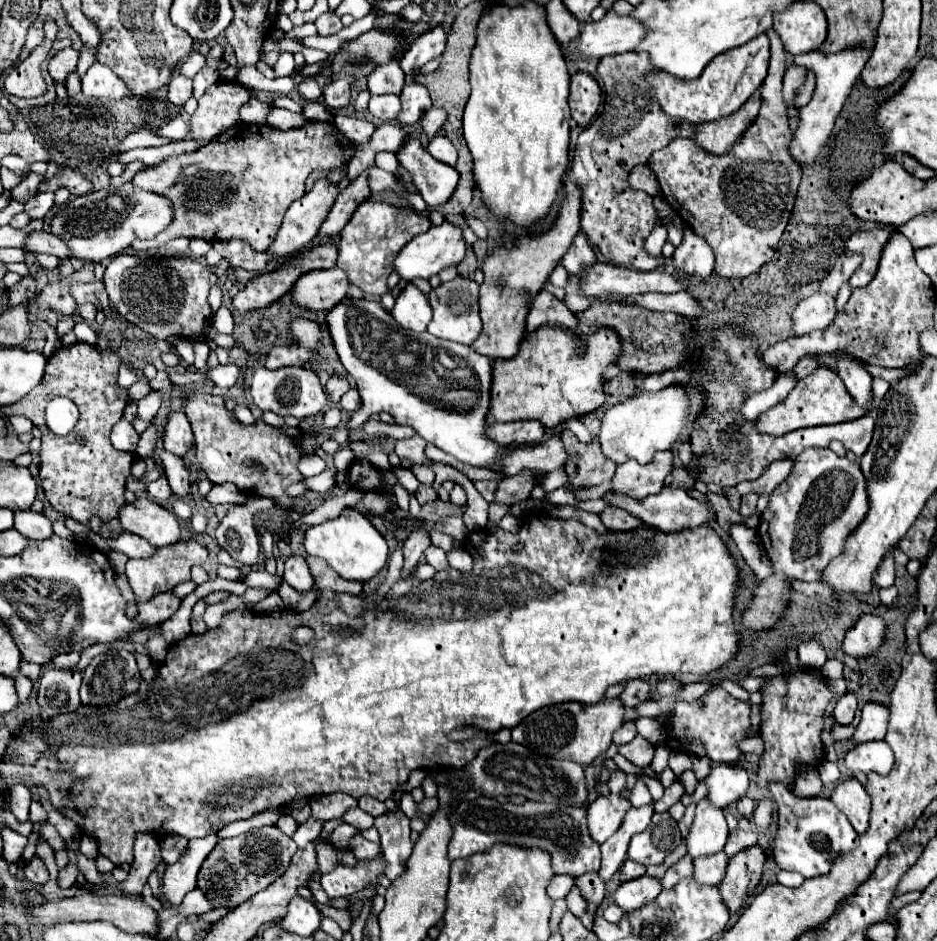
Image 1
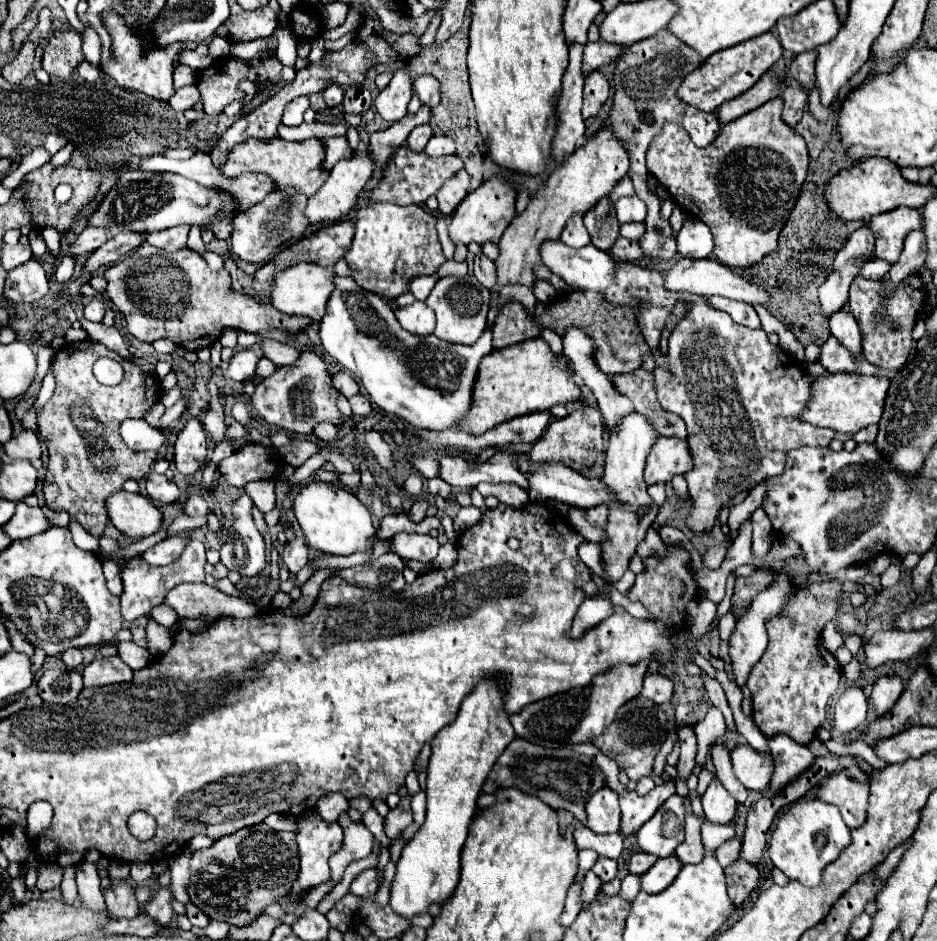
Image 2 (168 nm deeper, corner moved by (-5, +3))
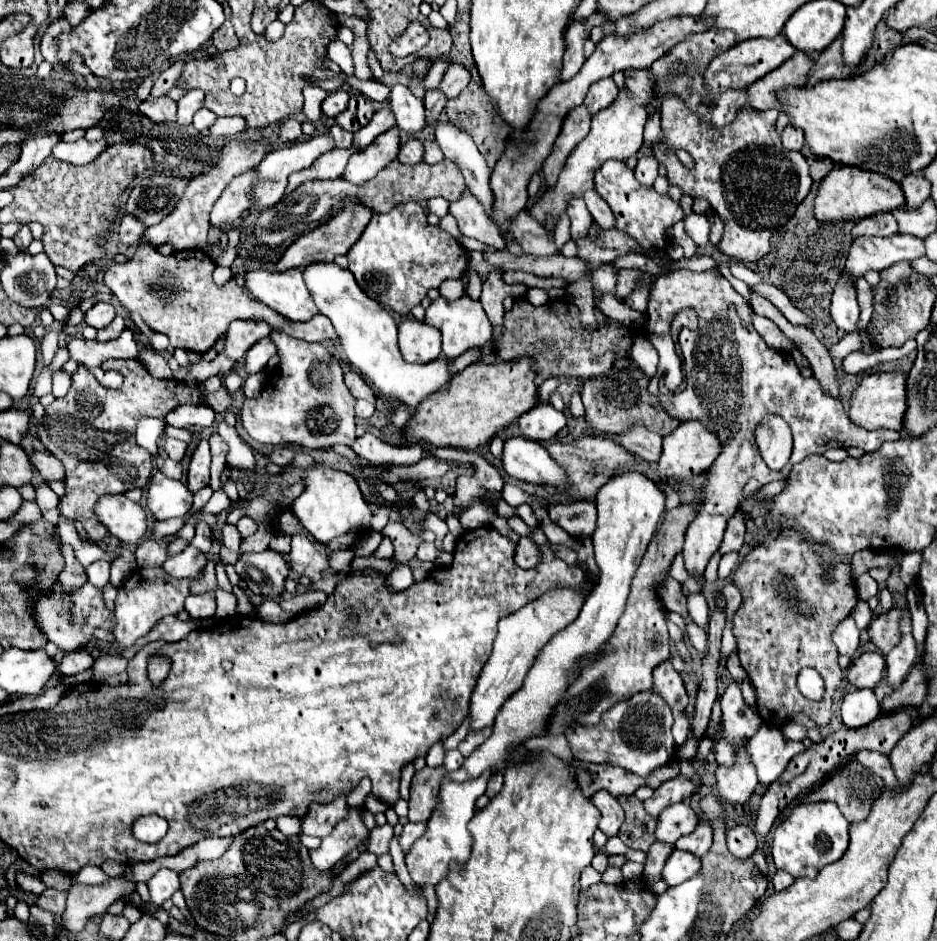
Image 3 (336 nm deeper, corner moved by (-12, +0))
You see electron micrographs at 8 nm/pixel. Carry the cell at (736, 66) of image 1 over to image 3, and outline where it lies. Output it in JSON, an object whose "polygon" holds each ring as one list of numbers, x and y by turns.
{"polygon":[[777,35,777,39,747,39,745,43,737,43,729,51,717,55,713,59,713,65,709,63,705,71,705,85,713,93,723,93,729,87,731,89,749,87,751,83,755,83,757,79,761,79,763,75,767,75,769,71,773,71,775,67,791,59,793,53,795,53,795,47,783,35]]}

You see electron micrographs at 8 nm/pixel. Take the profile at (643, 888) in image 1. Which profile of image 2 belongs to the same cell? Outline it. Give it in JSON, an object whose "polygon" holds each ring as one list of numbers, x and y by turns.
{"polygon":[[668,856,668,858,660,858,656,860,654,868,650,868,648,872,644,872,640,876,640,886,644,892,648,894,658,894,662,892,664,888,668,888,674,878,678,876,682,864,674,858,674,856]]}

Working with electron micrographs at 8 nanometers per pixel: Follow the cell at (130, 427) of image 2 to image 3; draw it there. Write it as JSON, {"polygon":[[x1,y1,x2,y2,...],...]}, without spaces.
{"polygon":[[161,435,159,443,161,443,161,447,167,451,169,459,173,459,173,461,181,461,181,459,185,457,187,443,183,443,183,441,179,441,179,439,171,439,171,437,167,437,167,435]]}

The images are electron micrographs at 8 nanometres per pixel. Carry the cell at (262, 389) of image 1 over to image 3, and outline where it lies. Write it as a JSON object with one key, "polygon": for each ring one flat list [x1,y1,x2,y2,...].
{"polygon":[[275,331,271,335,279,349,281,363,273,371,273,375,263,385,263,391,255,399,245,399,241,407,239,421,249,433,251,439,263,443,263,445,297,445,297,447,333,447,337,443,351,445,355,439,355,397,349,393,349,389,343,383,343,369,341,361,331,355,329,349,325,349,321,343,307,343,295,337,289,337,287,333]]}

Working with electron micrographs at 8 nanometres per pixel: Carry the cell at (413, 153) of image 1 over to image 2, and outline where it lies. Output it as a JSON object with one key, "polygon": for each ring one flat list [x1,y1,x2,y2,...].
{"polygon":[[466,170,456,172,450,180,446,180,446,184,442,184,442,188,436,194,438,210,450,216,456,210,456,206,466,198,468,186,470,186,470,176,466,174]]}

